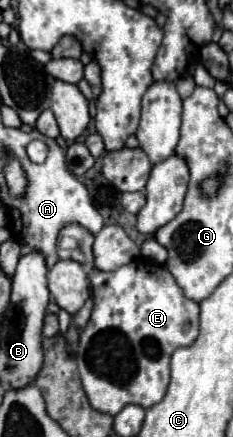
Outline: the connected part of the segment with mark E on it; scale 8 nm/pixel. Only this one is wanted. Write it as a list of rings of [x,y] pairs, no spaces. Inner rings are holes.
[[[131,261],[111,273],[91,269],[89,281],[93,285],[95,307],[89,327],[79,333],[77,365],[91,407],[101,413],[117,415],[129,403],[145,409],[159,403],[169,385],[171,353],[177,347],[191,345],[199,335],[199,303],[185,297],[183,289],[177,285],[165,265],[153,265],[147,261]]]

